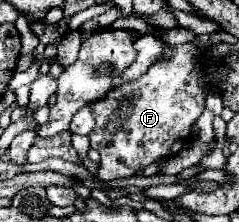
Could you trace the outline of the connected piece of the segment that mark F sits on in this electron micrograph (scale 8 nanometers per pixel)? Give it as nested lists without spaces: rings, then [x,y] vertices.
[[[193,44],[169,46],[163,58],[167,60],[159,60],[157,64],[153,64],[153,68],[149,68],[149,72],[141,76],[141,80],[123,84],[121,88],[107,92],[105,98],[93,104],[97,126],[89,134],[89,142],[90,147],[100,153],[100,169],[97,174],[99,180],[108,182],[133,176],[135,172],[145,170],[153,162],[175,156],[191,140],[193,124],[205,110],[207,96],[207,88],[201,86],[201,80],[195,80],[197,76],[193,76]]]

